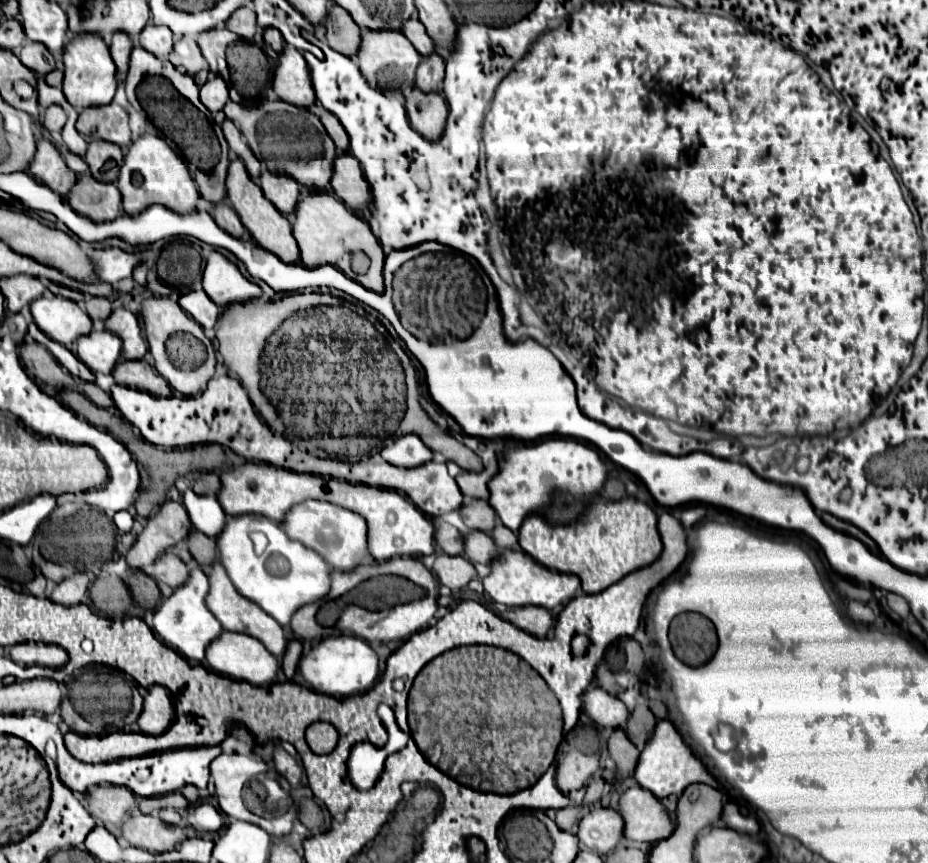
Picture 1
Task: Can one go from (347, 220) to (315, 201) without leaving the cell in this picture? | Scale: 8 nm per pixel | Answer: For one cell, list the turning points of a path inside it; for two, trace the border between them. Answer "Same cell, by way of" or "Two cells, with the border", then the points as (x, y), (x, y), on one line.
Same cell, by way of (331, 217)

